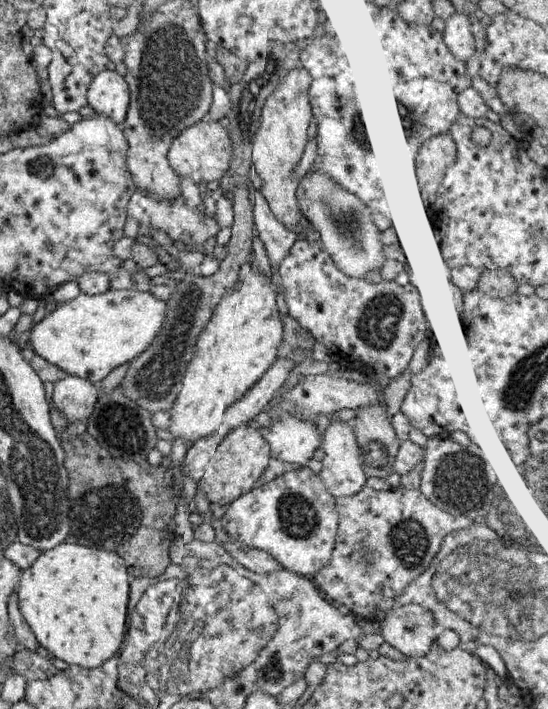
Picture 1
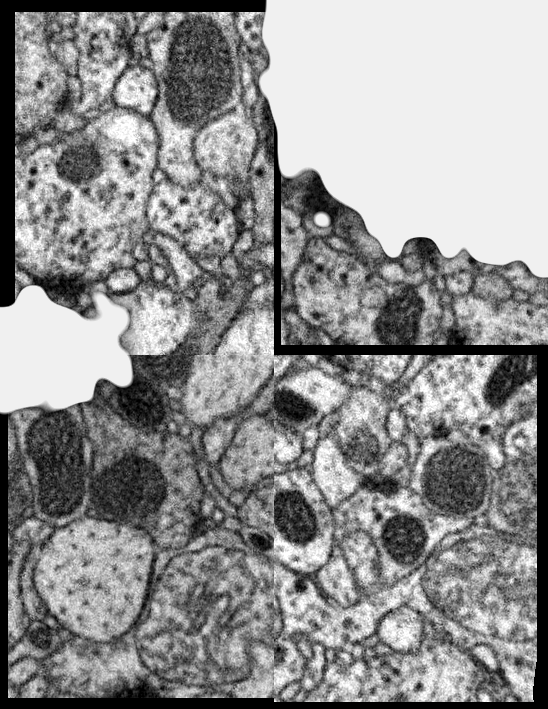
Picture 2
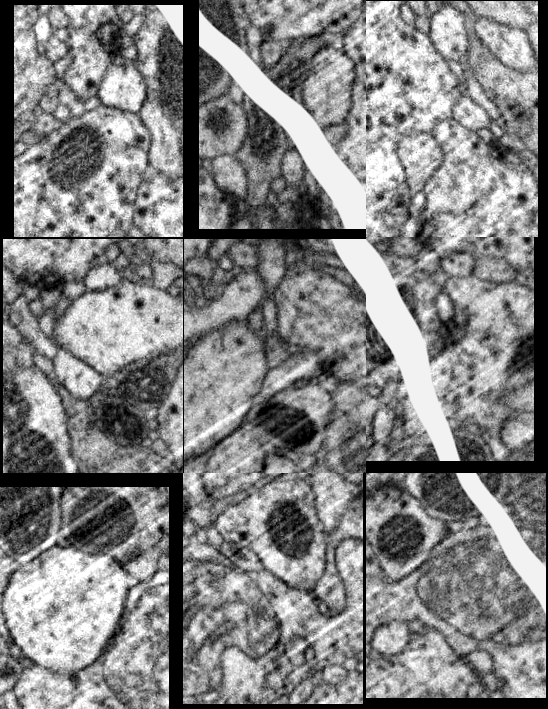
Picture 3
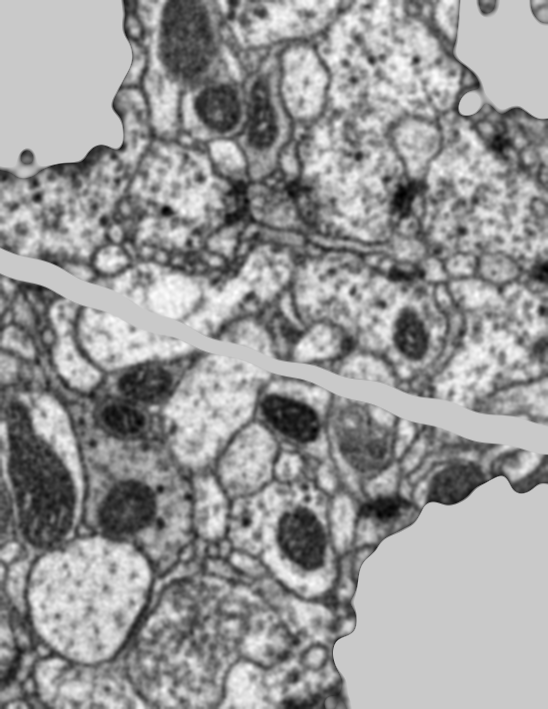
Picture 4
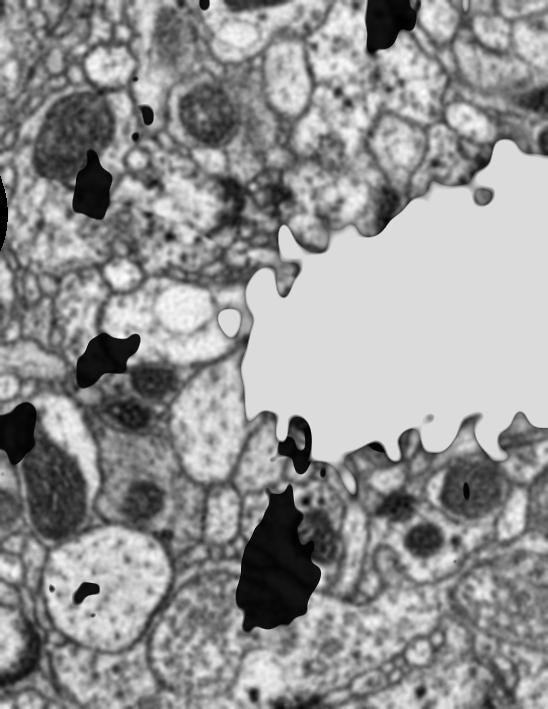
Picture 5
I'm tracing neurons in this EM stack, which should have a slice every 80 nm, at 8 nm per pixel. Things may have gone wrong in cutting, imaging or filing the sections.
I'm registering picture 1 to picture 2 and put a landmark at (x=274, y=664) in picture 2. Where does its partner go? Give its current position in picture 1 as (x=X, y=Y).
(x=268, y=669)

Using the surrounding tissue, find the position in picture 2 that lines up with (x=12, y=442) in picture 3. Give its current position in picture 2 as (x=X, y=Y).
(x=27, y=422)

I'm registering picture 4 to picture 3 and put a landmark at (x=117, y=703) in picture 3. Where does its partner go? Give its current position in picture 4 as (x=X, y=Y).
(x=135, y=698)

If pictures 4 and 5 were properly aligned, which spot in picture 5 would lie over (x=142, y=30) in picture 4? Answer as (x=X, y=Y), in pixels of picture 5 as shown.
(x=128, y=37)

